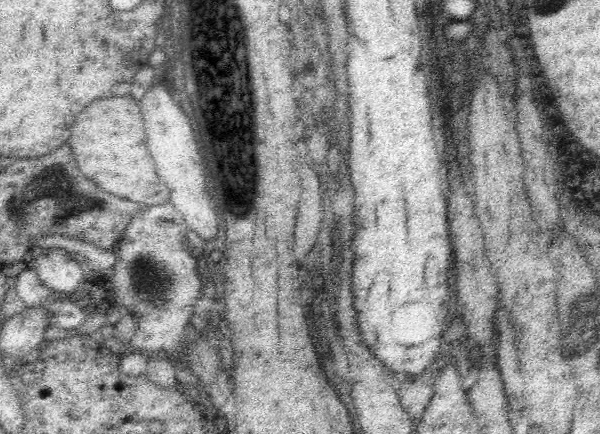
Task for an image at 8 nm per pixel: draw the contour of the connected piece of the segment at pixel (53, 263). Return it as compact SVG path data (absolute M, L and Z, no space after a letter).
M54 249L49 254L37 257L30 267L36 271L36 277L52 294L68 298L83 280L80 265L68 257L64 249Z

